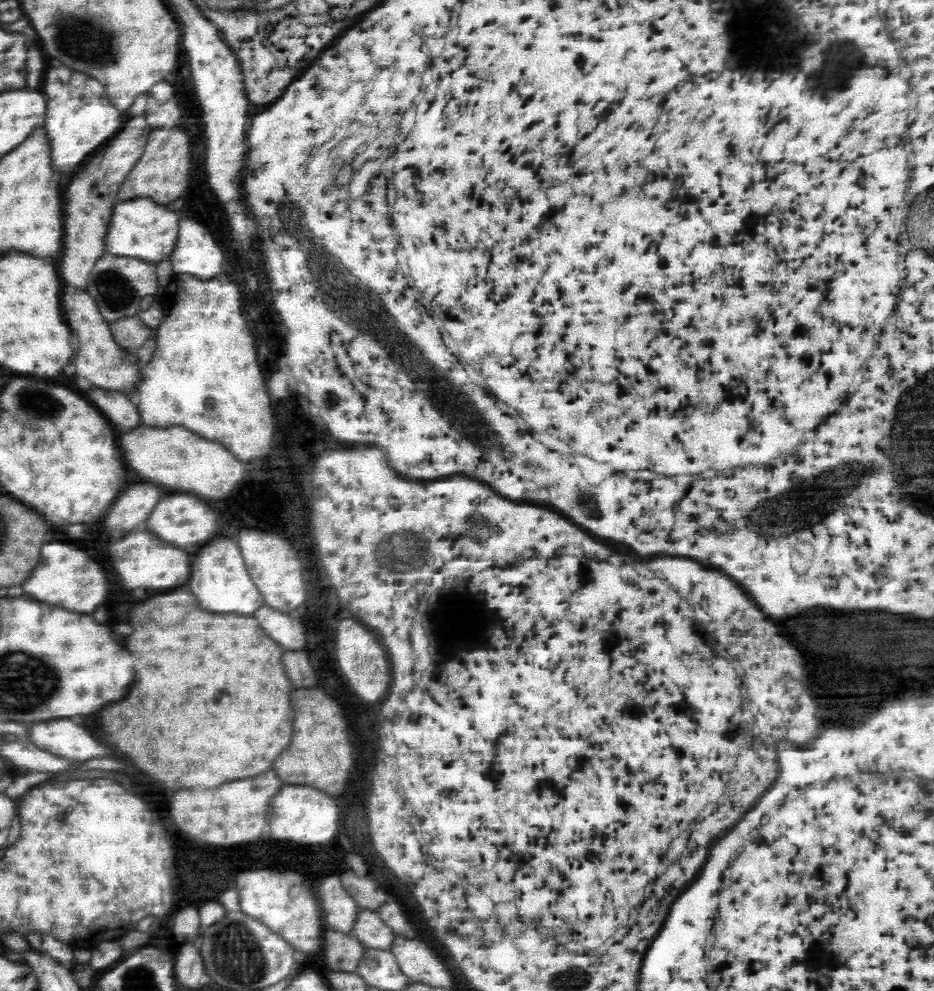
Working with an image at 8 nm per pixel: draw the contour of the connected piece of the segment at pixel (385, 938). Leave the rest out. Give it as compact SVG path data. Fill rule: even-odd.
M359 909L356 915L352 936L356 937L366 949L389 950L394 934L389 926L382 922L377 911Z

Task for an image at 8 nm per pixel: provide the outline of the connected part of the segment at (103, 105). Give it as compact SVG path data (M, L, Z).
M66 66L48 68L39 88L46 97L46 116L43 129L51 146L51 163L54 170L72 174L98 149L104 148L122 126L120 114L110 102L102 83L74 72Z

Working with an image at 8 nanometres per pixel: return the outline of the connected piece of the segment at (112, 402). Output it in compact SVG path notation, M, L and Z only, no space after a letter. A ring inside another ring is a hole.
M93 386L82 395L92 405L100 408L116 428L134 428L140 424L141 416L137 405L121 391L106 391Z

